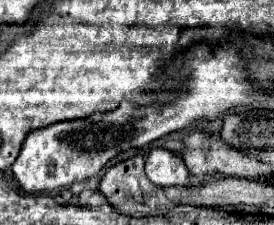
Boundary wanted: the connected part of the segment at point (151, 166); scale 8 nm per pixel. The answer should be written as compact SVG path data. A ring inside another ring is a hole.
M154 148L146 158L146 174L158 186L184 186L190 182L190 172L176 152Z

